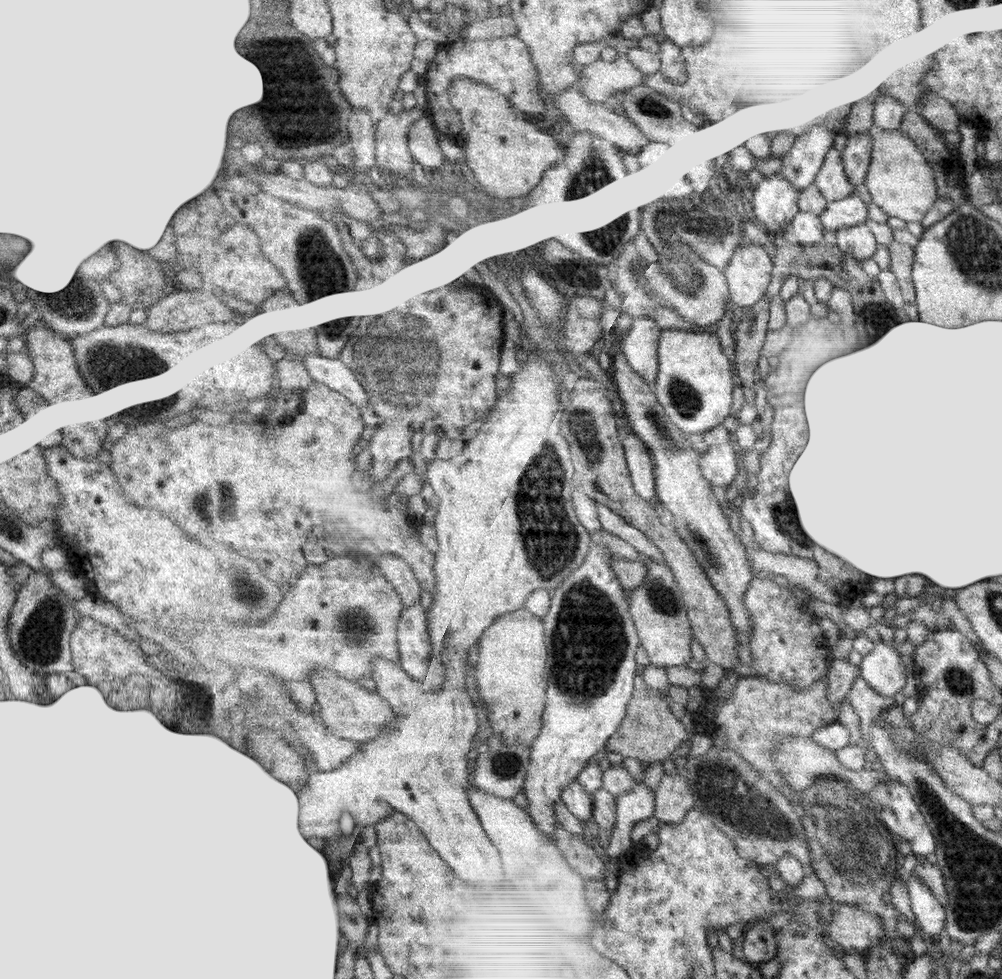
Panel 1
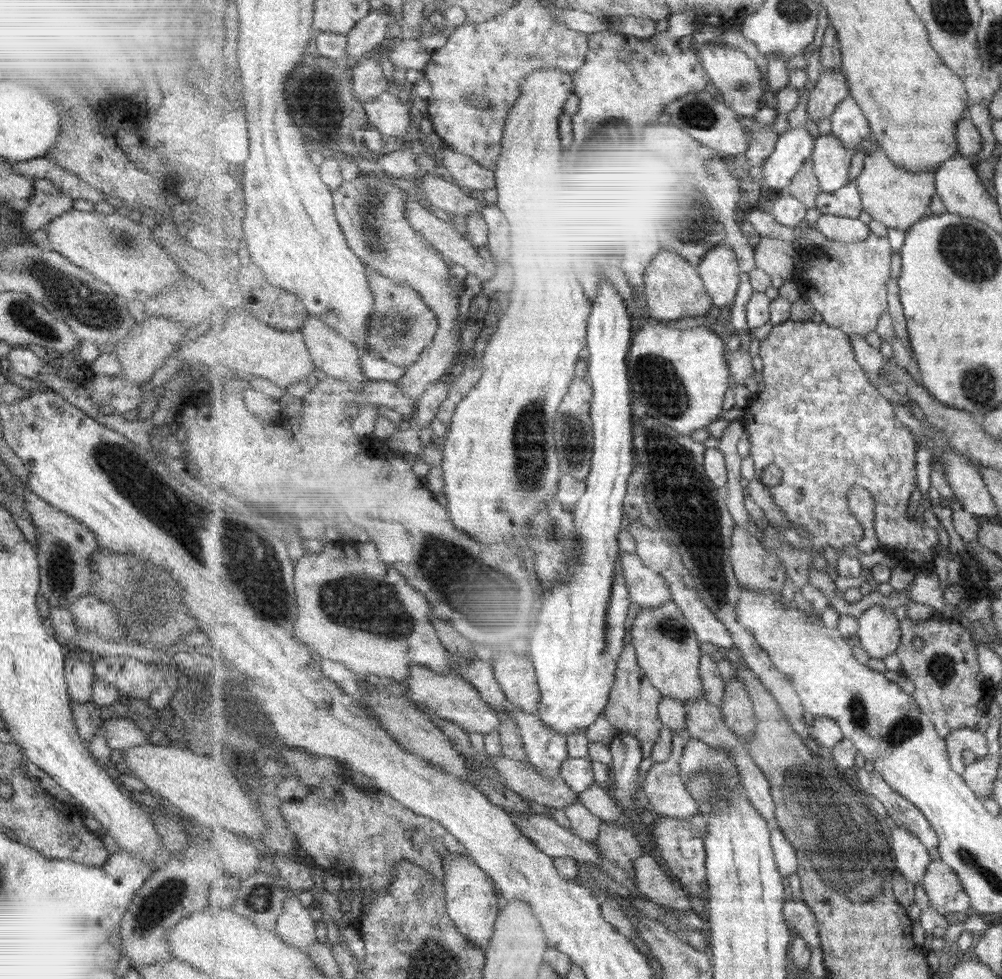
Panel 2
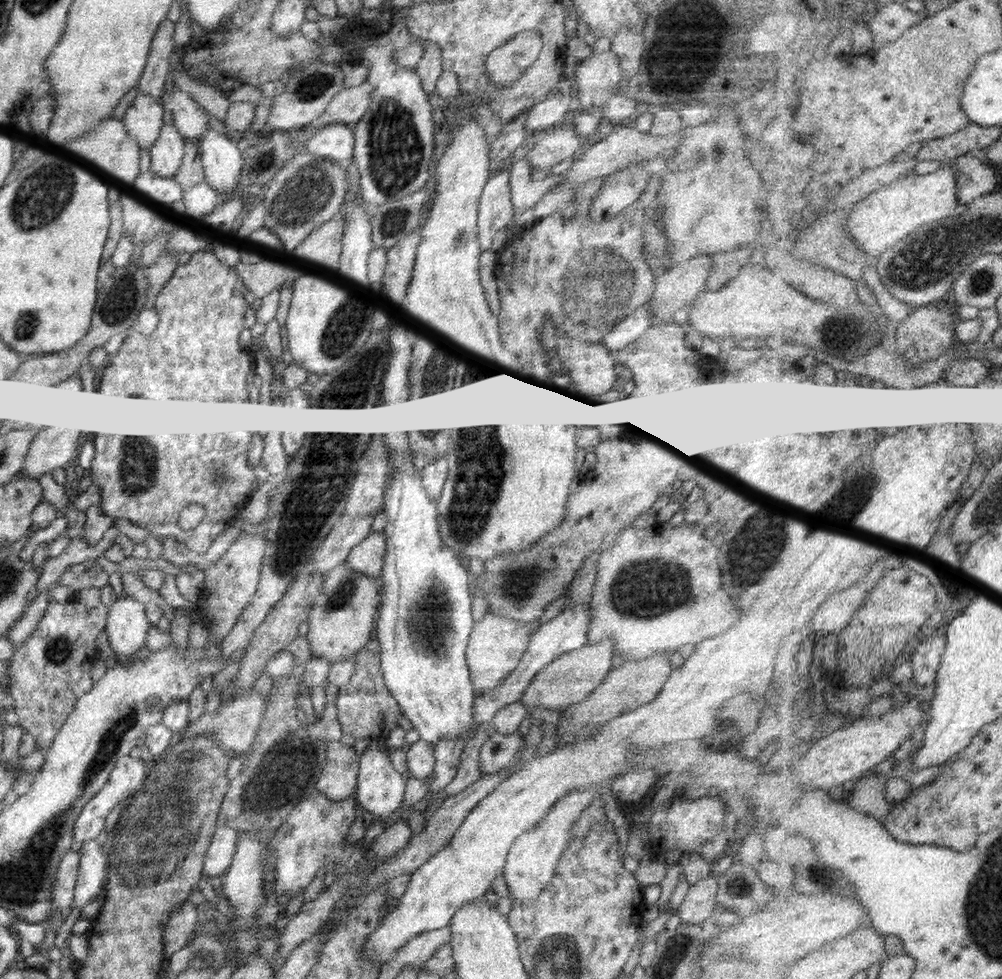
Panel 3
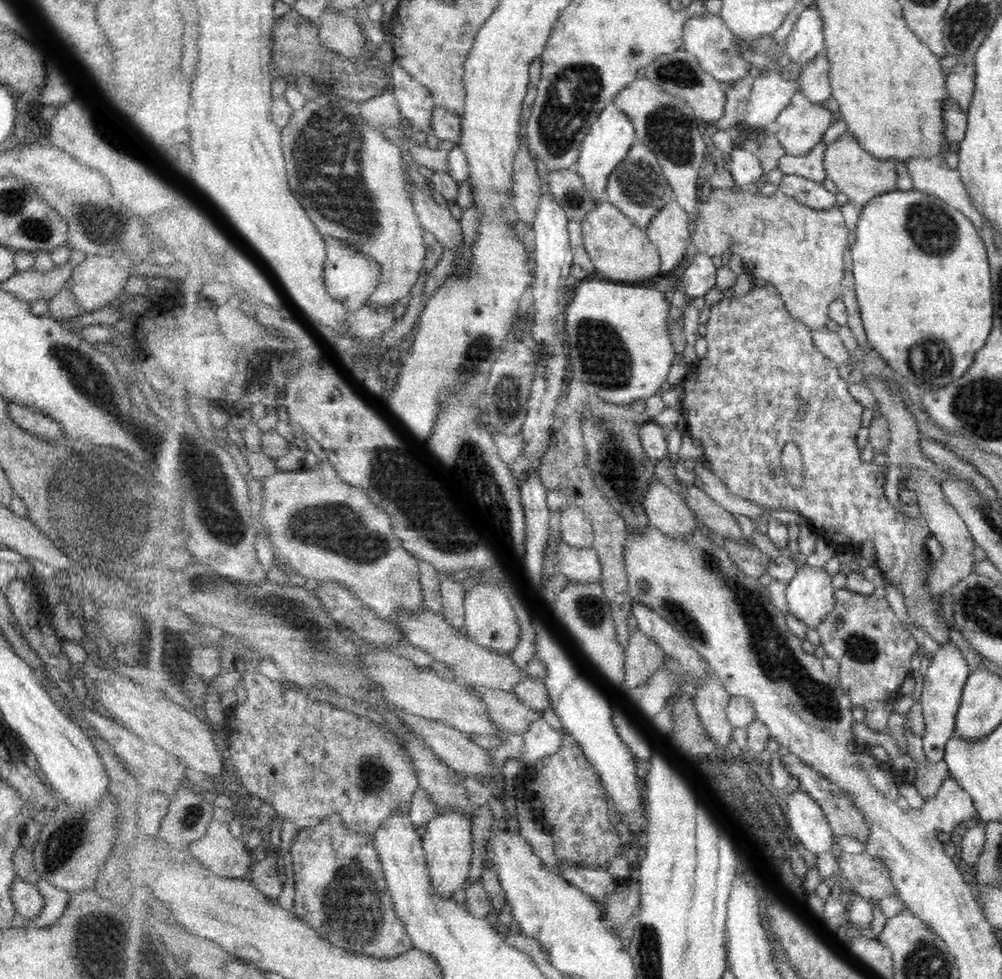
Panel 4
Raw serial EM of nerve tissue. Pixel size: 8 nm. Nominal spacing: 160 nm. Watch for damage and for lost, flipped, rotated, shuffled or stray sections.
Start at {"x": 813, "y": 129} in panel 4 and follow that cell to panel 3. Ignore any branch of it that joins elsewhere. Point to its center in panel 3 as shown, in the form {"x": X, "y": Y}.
{"x": 165, "y": 153}

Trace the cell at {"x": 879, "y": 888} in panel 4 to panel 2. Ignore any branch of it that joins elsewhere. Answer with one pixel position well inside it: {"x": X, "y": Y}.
{"x": 943, "y": 884}

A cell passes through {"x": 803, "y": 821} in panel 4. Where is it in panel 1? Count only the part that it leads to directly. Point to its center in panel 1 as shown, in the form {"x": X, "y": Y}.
{"x": 930, "y": 915}

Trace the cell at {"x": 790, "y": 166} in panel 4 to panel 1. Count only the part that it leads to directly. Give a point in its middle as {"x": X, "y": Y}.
{"x": 838, "y": 215}

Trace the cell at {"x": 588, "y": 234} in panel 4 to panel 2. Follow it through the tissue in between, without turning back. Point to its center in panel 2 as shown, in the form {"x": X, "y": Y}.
{"x": 675, "y": 289}

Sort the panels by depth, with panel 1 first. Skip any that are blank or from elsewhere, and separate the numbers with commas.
1, 3, 2, 4

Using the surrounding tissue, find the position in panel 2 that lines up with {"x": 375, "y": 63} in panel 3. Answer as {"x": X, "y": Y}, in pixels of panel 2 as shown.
{"x": 622, "y": 98}

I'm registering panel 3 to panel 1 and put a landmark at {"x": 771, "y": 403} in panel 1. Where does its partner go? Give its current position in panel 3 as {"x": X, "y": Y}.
{"x": 249, "y": 344}

